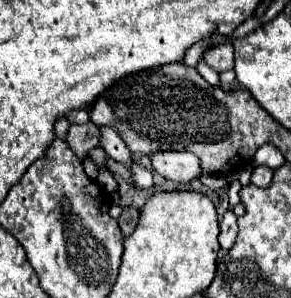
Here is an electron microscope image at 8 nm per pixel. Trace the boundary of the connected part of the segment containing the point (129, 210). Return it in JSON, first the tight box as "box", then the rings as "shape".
{"box":[118,207,140,237],"shape":[[[124,207],[122,209],[122,215],[120,215],[118,223],[120,223],[120,229],[122,229],[124,237],[128,237],[136,229],[138,219],[140,219],[140,209],[136,209],[136,207]]]}

